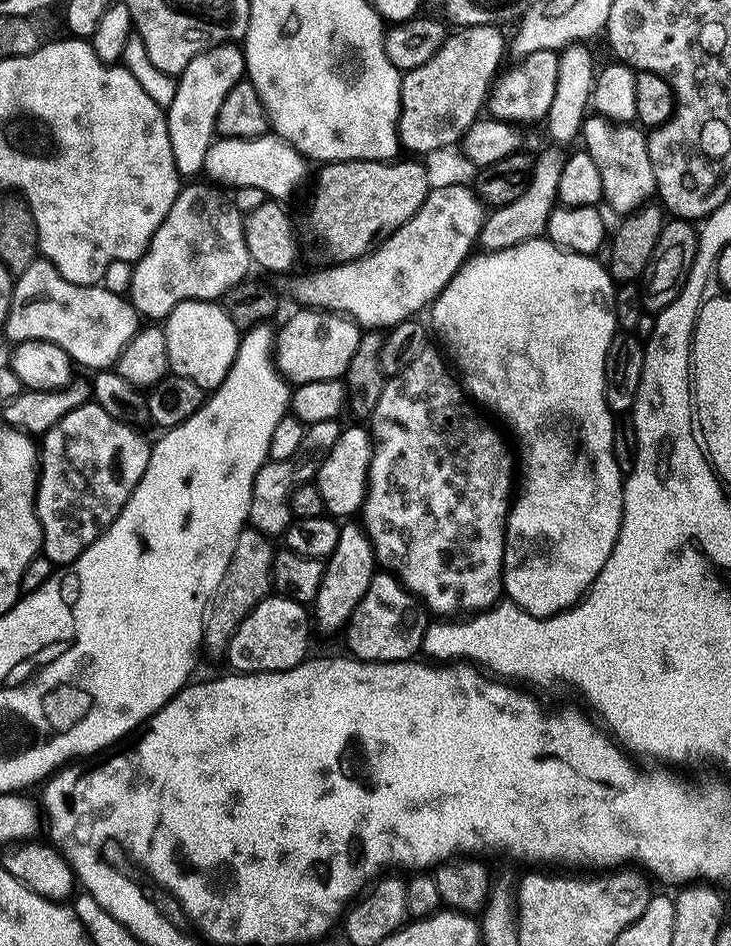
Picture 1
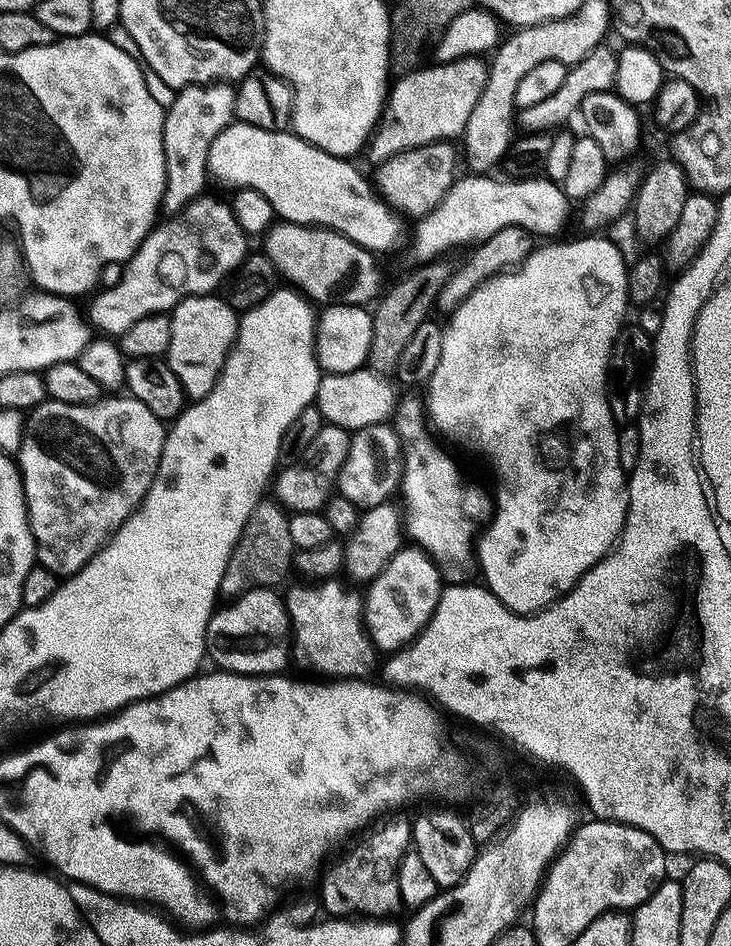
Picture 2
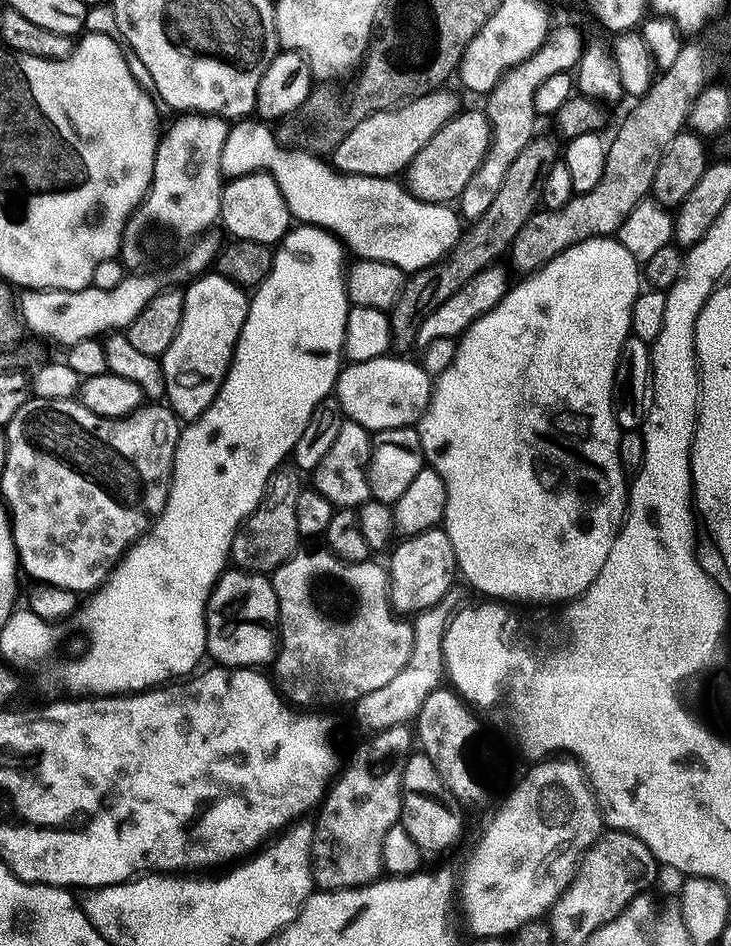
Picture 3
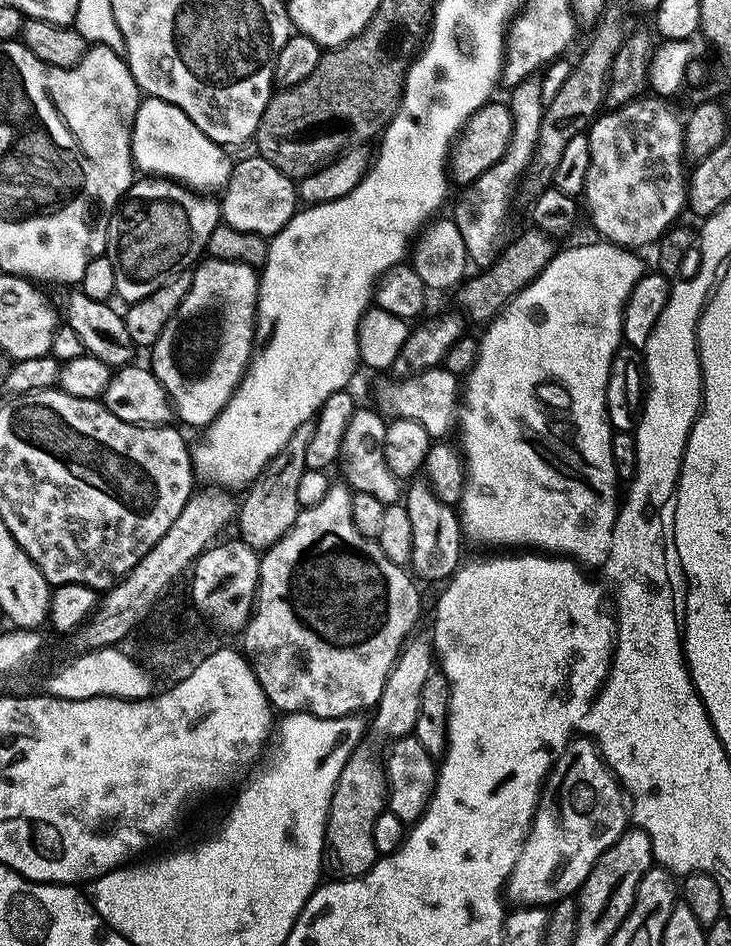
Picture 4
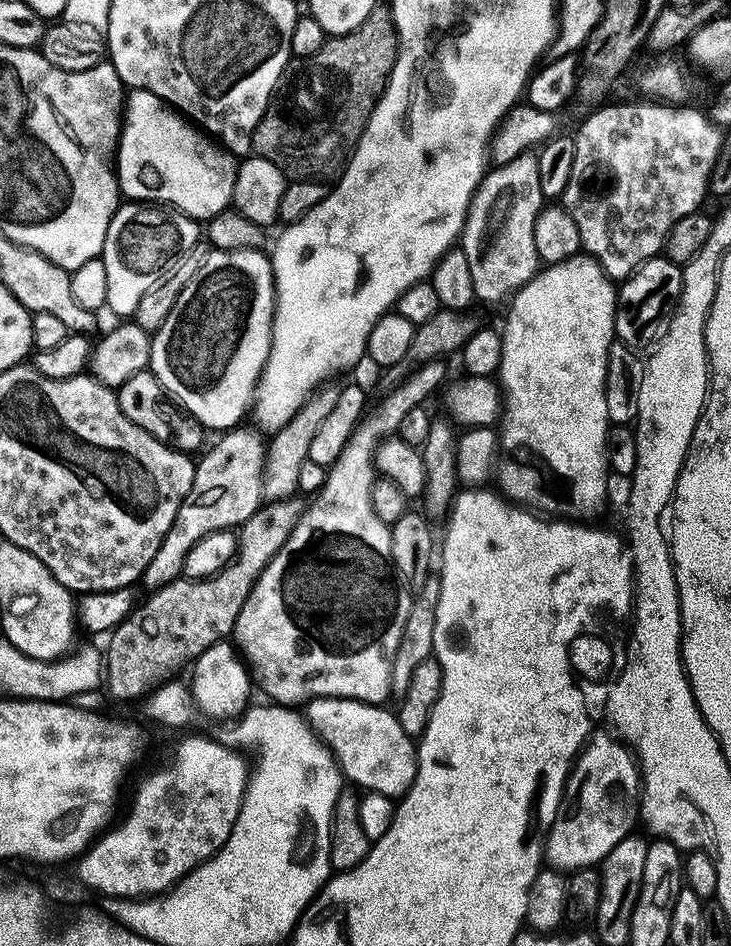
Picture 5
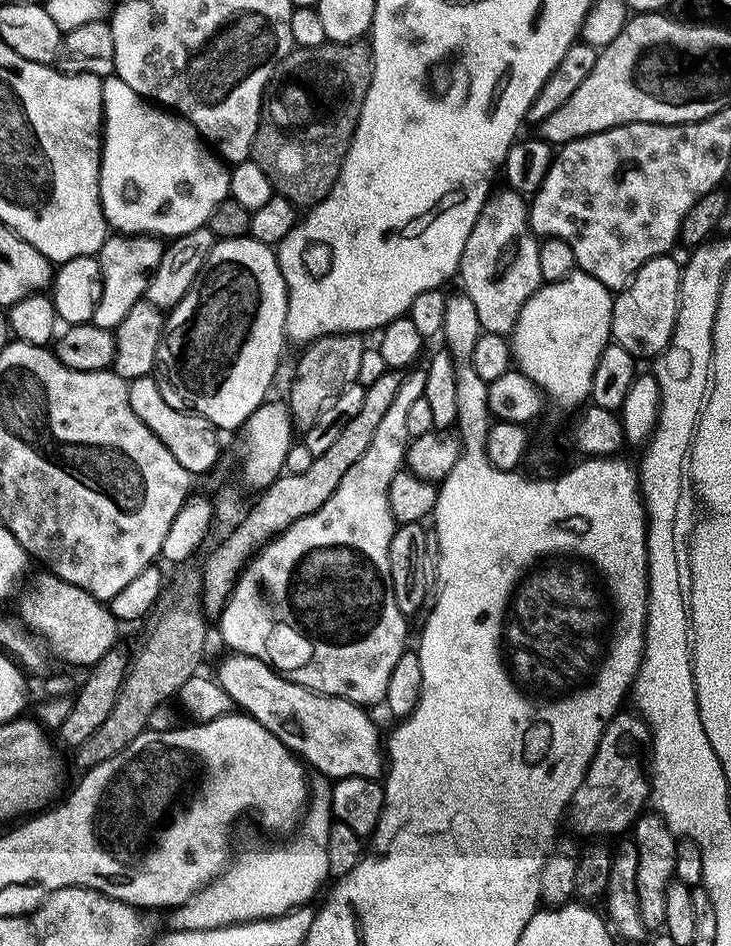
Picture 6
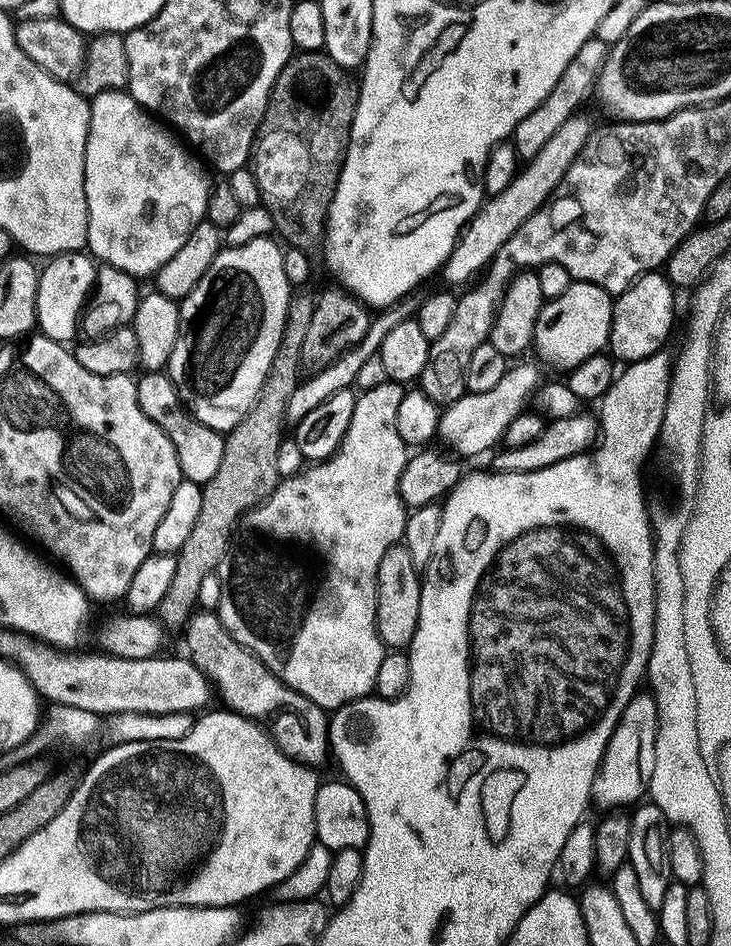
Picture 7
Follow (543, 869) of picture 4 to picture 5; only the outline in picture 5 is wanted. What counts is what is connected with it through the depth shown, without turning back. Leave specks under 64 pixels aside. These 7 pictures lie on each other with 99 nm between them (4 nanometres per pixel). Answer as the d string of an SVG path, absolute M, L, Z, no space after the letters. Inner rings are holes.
M604 730L597 731L588 739L572 772L568 776L568 785L564 788L564 801L560 807L560 816L554 822L552 833L548 835L546 860L553 869L564 874L581 872L584 868L596 868L603 865L605 858L629 836L637 831L636 820L642 816L642 773L635 752L615 735L607 736Z

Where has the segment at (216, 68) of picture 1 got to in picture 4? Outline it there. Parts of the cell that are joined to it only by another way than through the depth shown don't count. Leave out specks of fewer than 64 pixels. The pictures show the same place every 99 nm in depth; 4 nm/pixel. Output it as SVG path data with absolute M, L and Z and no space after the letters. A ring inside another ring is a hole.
M140 178L132 185L132 189L124 195L124 199L108 227L108 251L106 257L114 266L114 282L117 297L131 306L142 302L142 298L150 298L154 290L162 290L166 282L178 278L178 274L195 269L207 253L210 234L222 223L222 208L216 204L211 195L201 194L193 189L185 188L174 180L163 178Z

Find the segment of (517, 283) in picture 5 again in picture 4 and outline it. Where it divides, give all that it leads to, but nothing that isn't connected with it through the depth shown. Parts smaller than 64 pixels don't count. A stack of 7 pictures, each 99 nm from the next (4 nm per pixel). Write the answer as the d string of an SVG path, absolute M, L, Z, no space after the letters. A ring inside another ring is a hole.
M533 78L525 81L524 84L511 89L510 96L510 107L514 114L514 138L510 142L510 150L506 150L506 158L502 158L498 166L482 174L482 178L478 178L461 191L464 193L456 204L454 214L454 221L462 232L471 263L480 270L489 269L493 265L494 257L505 243L504 223L508 220L508 207L512 204L512 195L527 177L528 168L538 150L538 134L542 134L542 118L546 105L542 98L540 80Z

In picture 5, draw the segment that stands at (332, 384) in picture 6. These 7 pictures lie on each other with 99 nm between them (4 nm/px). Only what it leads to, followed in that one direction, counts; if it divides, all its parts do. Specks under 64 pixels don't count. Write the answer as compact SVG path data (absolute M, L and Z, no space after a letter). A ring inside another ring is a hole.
M325 386L304 403L302 410L282 431L271 437L264 461L264 499L268 502L293 499L300 492L299 478L302 466L313 459L312 447L320 436L320 431L328 424L328 419L342 406L341 389L336 386Z

